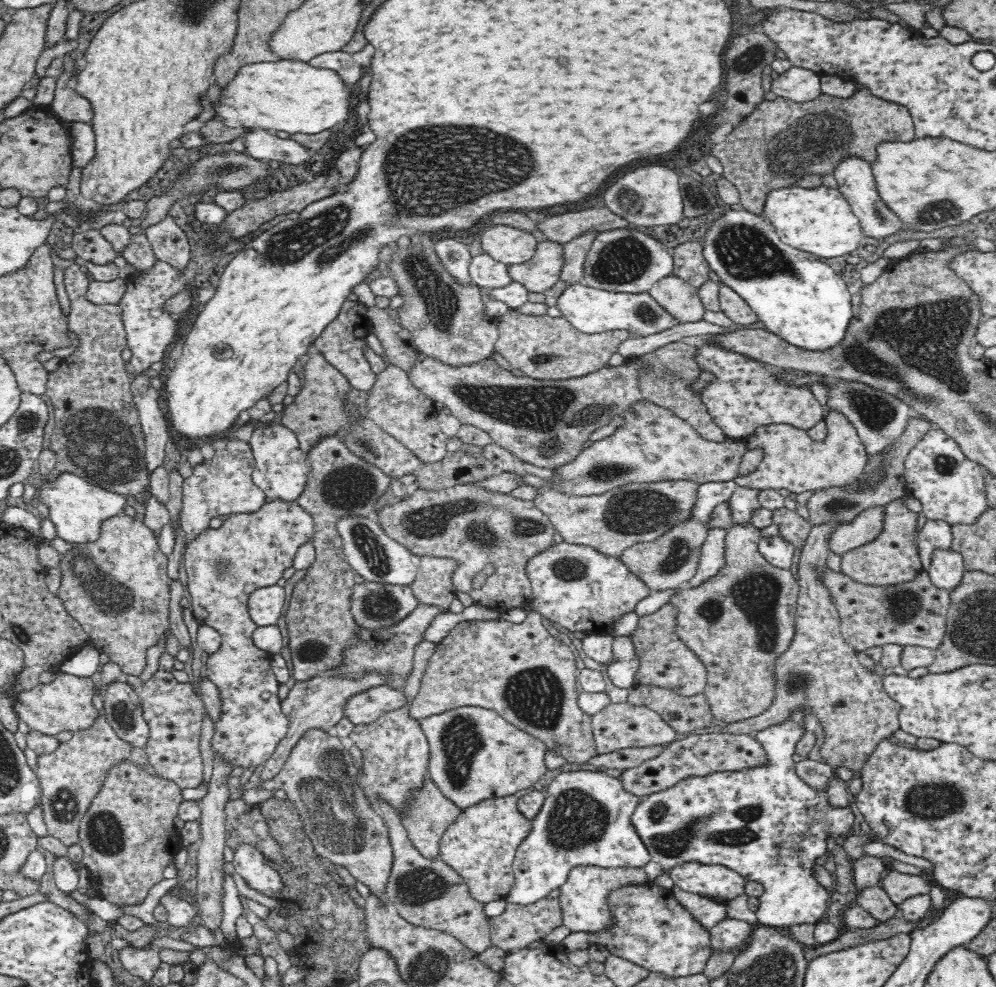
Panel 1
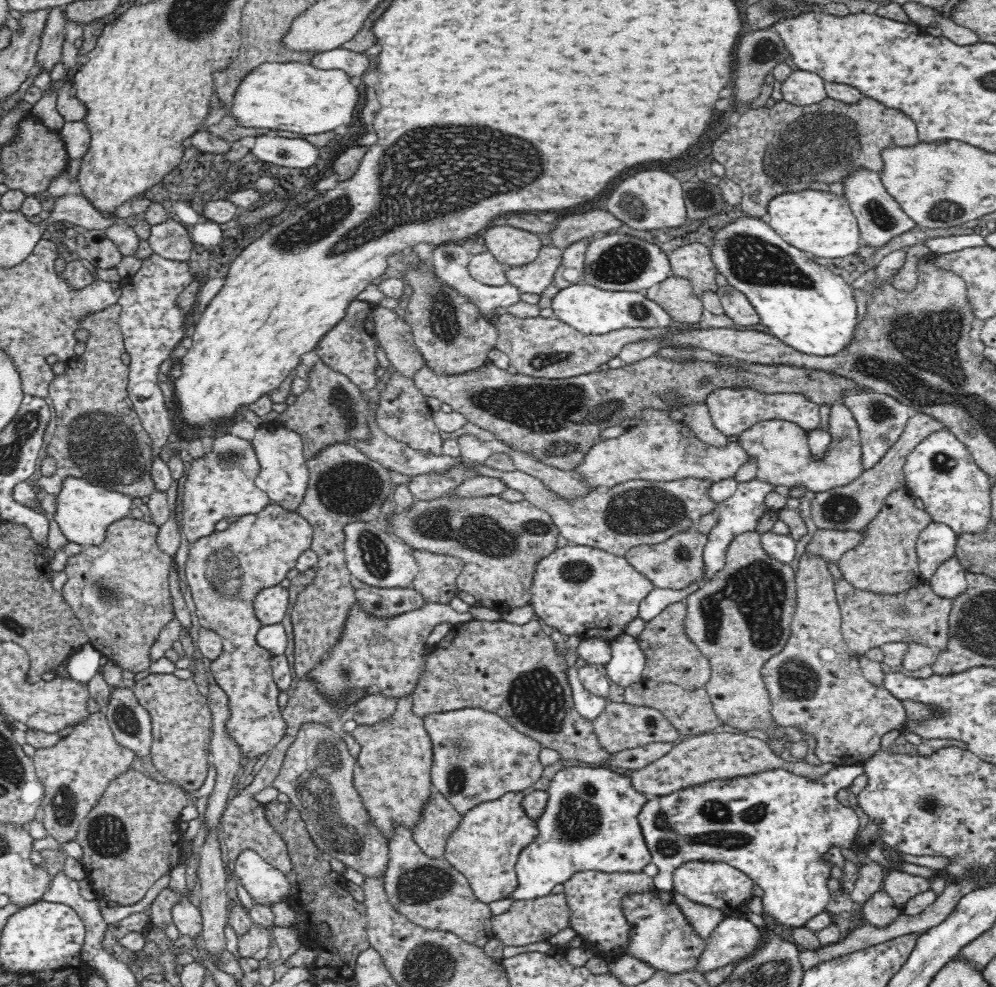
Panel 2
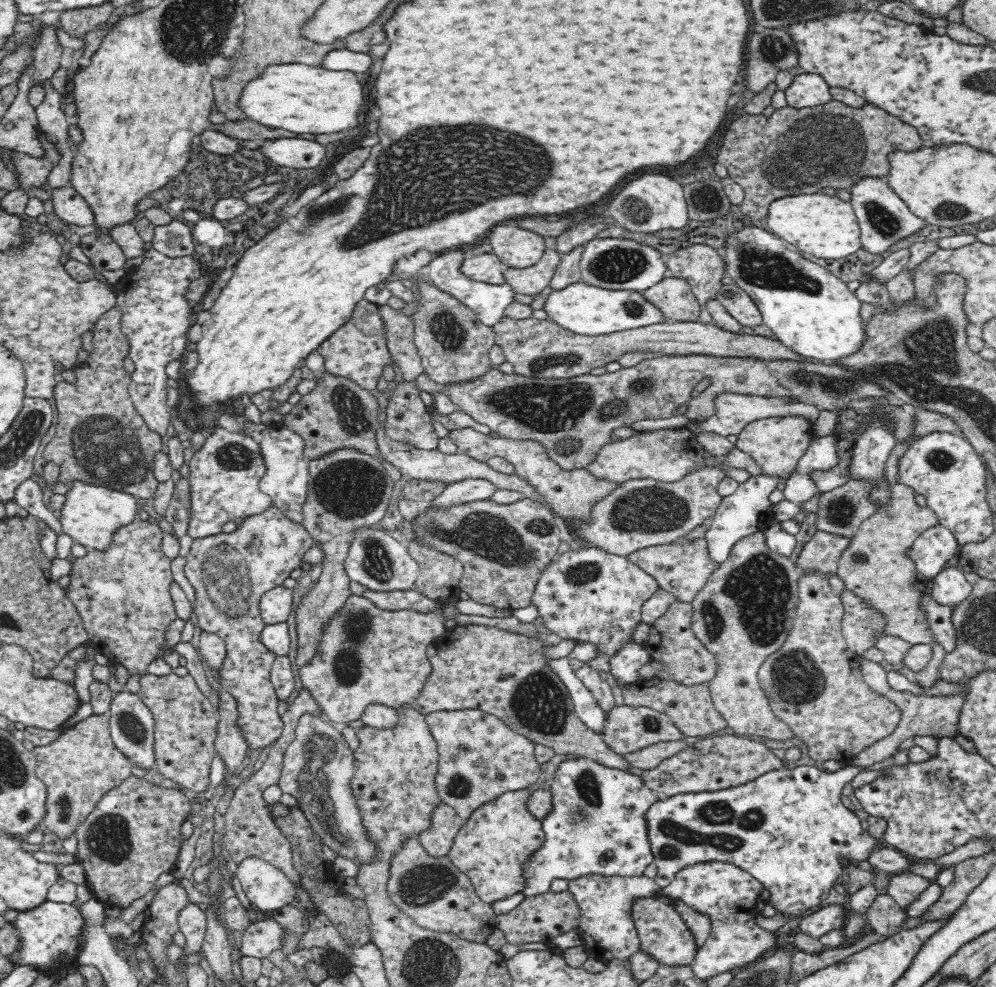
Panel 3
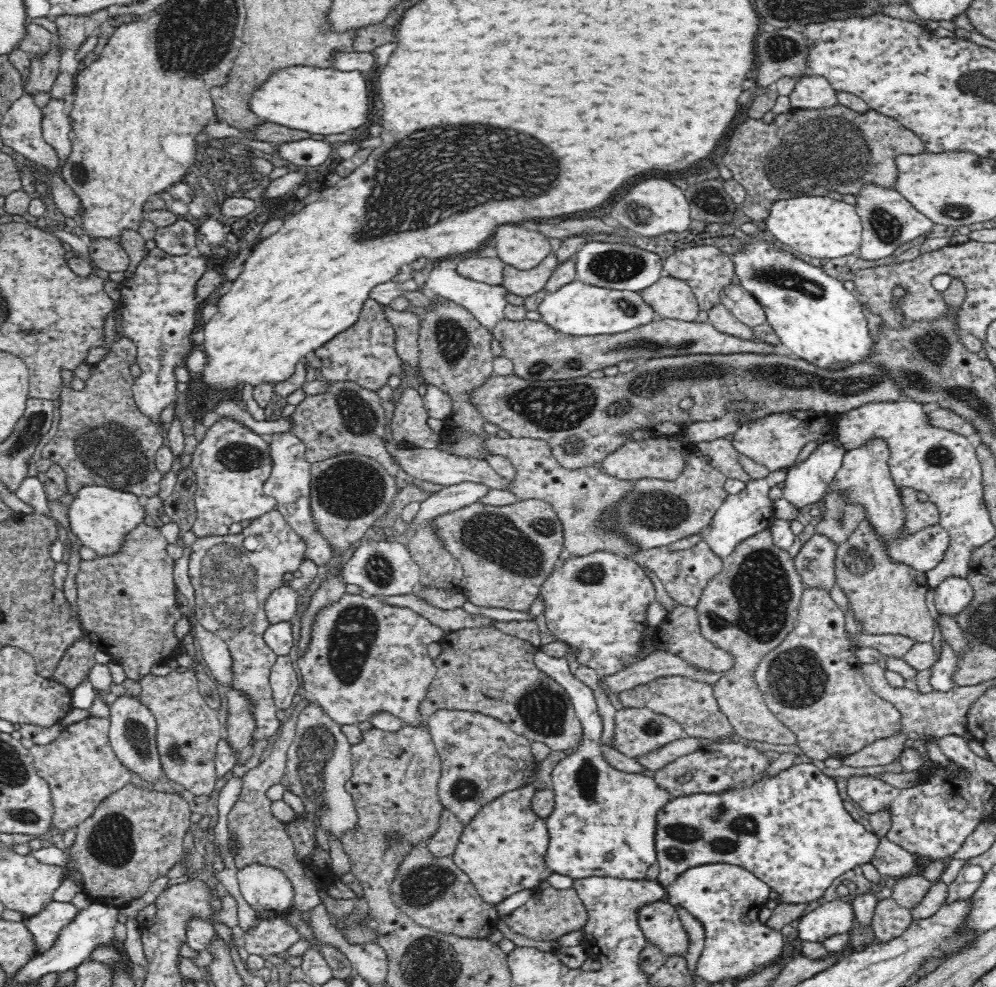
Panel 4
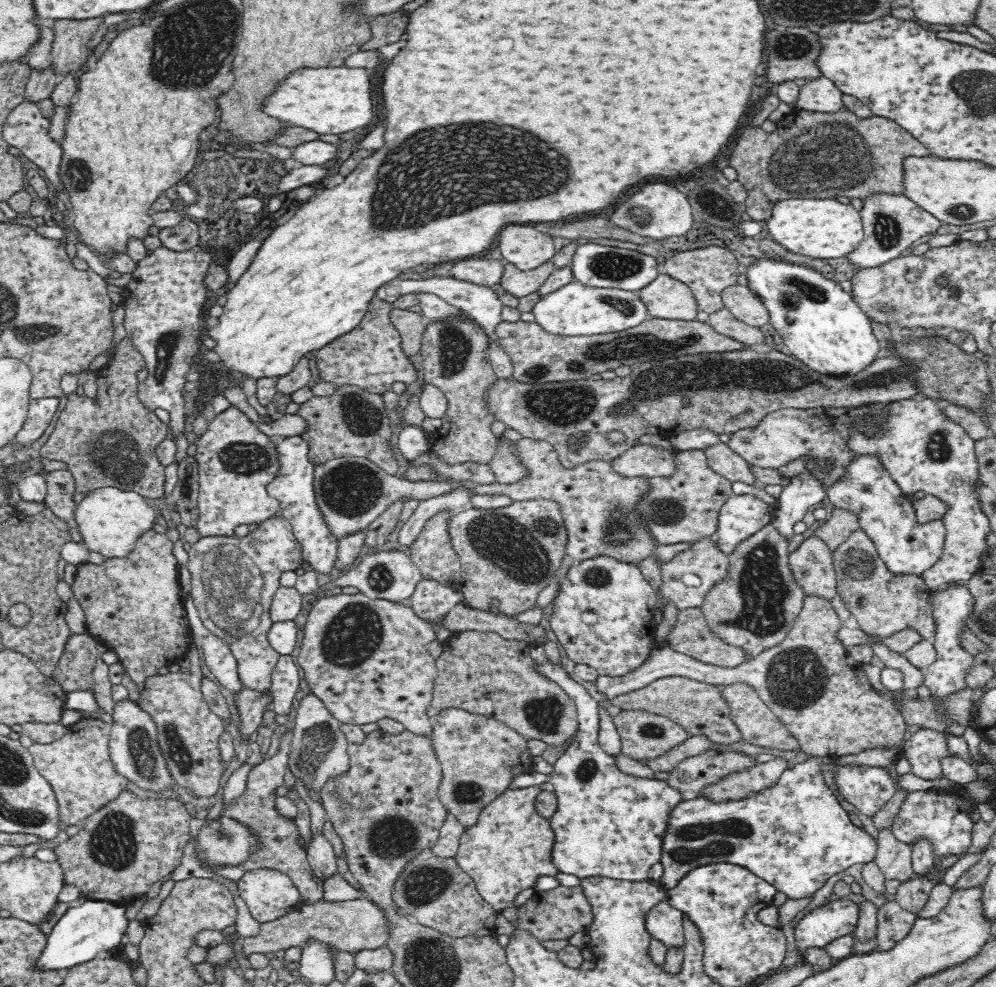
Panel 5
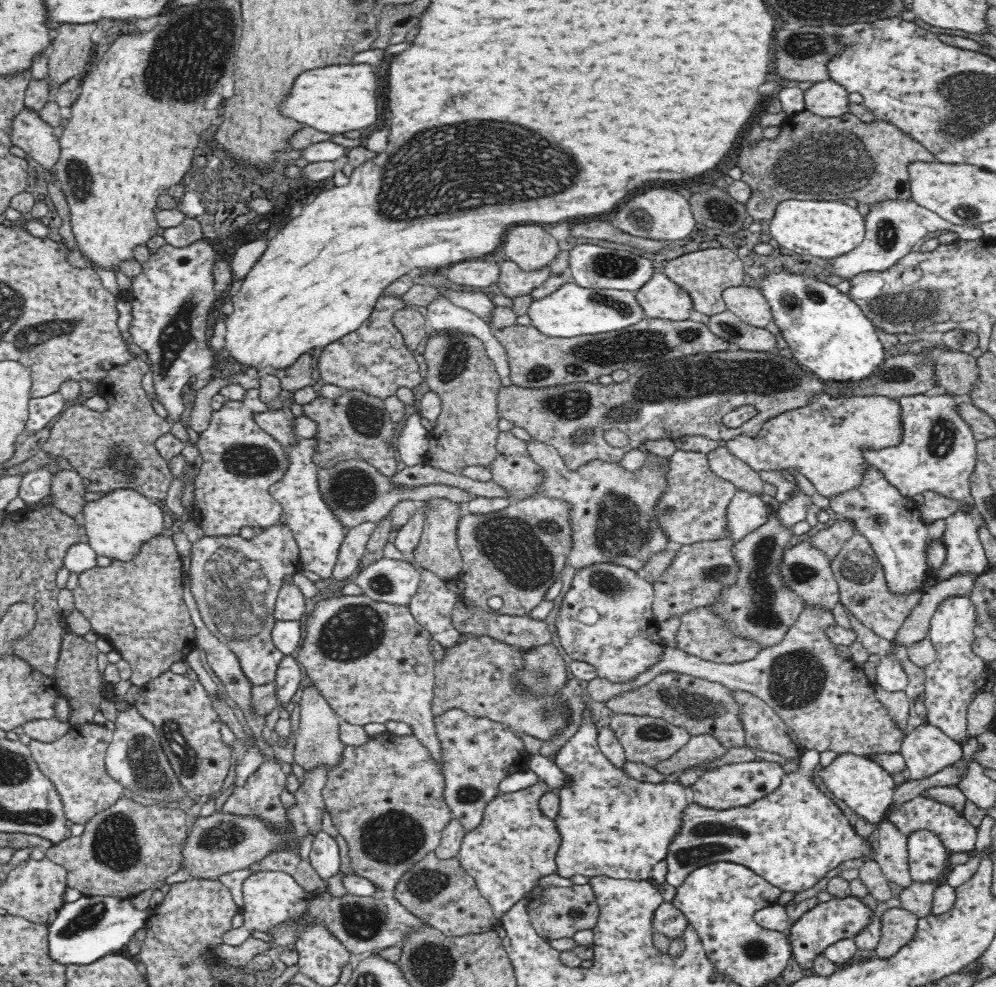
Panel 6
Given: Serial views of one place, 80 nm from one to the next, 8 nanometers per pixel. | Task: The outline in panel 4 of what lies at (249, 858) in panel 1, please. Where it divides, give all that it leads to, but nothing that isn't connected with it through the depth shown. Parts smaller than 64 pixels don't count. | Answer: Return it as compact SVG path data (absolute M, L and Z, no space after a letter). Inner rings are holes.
M252 864L238 872L240 892L250 908L262 920L271 920L293 907L295 891L284 872Z

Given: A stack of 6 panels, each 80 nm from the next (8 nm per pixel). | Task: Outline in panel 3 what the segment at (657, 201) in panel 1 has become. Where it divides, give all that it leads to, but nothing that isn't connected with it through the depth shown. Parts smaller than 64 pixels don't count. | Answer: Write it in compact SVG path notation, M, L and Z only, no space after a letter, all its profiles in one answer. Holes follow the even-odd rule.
M648 174L648 176L642 176L630 182L626 188L622 188L614 196L608 209L617 224L627 228L630 232L654 234L664 228L684 228L689 220L689 214L682 190L682 184L668 176Z

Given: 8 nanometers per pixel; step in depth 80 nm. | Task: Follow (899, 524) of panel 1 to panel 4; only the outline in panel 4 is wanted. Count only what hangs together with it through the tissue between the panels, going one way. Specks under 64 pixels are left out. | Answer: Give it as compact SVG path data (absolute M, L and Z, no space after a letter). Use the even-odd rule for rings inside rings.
M900 488L900 497L906 505L907 532L918 532L939 523L940 511L932 499L920 502L911 488ZM864 520L848 540L837 545L835 577L838 588L848 599L850 610L866 633L902 634L914 638L915 642L931 642L936 630L926 605L927 577L908 566L891 562L881 542Z

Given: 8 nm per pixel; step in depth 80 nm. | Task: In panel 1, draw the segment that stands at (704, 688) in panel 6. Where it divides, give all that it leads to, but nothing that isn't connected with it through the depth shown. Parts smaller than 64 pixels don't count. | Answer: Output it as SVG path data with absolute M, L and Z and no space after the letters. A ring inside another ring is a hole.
M634 685L629 689L627 702L633 705L644 705L654 710L654 712L660 713L666 724L670 725L676 732L693 734L699 731L707 731L717 724L712 718L708 701L703 692L685 697L673 689L658 688L650 685Z

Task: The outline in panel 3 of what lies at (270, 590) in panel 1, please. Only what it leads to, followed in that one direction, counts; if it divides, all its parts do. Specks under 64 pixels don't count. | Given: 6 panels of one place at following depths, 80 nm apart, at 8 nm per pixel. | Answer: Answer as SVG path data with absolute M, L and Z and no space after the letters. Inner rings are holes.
M283 585L272 588L271 591L264 592L260 600L260 614L266 624L286 622L288 616L292 614L292 602L294 602L294 592Z

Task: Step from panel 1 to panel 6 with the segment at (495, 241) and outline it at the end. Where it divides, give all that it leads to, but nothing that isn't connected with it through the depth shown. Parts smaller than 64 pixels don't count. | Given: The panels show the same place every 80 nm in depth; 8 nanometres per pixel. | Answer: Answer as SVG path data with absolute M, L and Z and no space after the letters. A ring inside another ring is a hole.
M539 225L512 228L503 250L507 260L516 262L526 272L549 266L561 251L558 240Z

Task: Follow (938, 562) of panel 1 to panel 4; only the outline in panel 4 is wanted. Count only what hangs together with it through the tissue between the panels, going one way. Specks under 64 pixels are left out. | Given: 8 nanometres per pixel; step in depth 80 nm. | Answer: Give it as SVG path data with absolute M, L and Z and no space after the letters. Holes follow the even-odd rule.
M948 578L934 590L934 602L939 616L954 618L970 606L973 588L967 579Z

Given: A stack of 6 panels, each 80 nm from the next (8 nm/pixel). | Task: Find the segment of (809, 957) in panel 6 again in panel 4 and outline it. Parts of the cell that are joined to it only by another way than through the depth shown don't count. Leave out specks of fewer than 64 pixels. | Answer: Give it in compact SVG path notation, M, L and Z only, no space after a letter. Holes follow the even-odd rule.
M826 902L798 921L800 943L824 943L828 938L850 933L855 927L855 908L850 902Z

